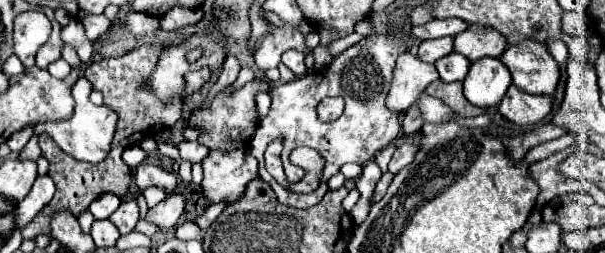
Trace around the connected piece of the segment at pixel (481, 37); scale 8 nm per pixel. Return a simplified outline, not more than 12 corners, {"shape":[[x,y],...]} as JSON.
{"shape":[[469,25],[455,37],[455,53],[469,61],[501,57],[501,33]]}

